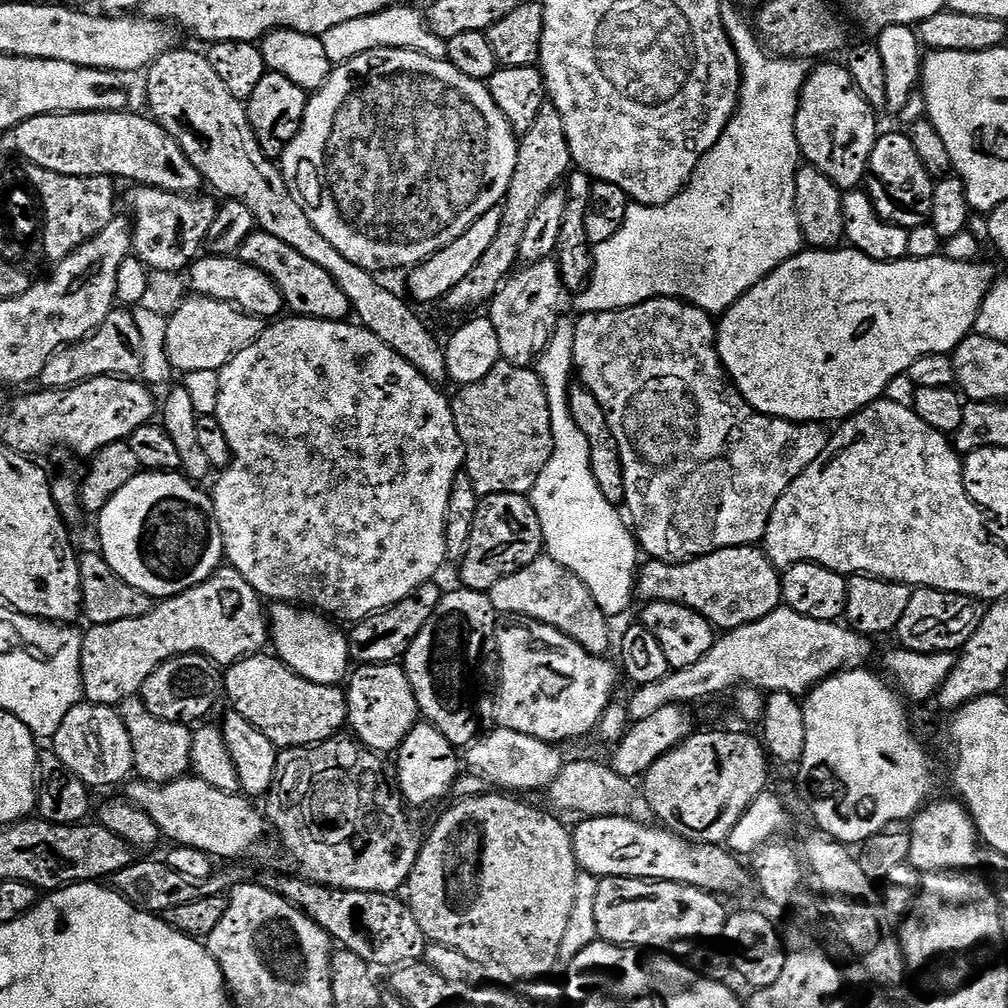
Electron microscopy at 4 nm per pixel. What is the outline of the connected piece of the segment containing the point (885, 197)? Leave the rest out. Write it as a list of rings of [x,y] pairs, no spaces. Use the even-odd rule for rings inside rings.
[[[903,131],[877,135],[868,163],[866,191],[886,223],[909,230],[929,223],[935,189],[934,177],[922,164],[922,158],[918,158],[914,142],[910,142],[908,135]]]

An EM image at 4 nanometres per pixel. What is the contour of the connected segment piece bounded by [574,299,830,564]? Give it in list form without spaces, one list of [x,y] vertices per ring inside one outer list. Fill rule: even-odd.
[[[647,300],[638,306],[630,306],[626,310],[617,312],[603,312],[602,314],[581,315],[576,321],[574,334],[574,372],[579,383],[598,398],[606,418],[610,422],[610,430],[620,447],[622,454],[622,470],[626,482],[626,516],[634,525],[634,535],[649,553],[653,560],[665,560],[675,564],[681,560],[693,560],[696,556],[705,556],[723,548],[737,548],[738,546],[756,546],[763,541],[766,526],[770,522],[770,514],[774,506],[778,506],[778,498],[786,494],[786,490],[826,450],[830,439],[830,432],[820,422],[797,422],[794,420],[778,420],[774,416],[767,416],[755,412],[742,398],[742,394],[732,383],[732,377],[724,369],[724,363],[716,349],[717,321],[707,312],[688,304],[685,300]]]

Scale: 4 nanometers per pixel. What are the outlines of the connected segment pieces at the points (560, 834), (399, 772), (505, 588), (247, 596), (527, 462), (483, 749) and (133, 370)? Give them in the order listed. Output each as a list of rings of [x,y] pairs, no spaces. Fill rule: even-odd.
[[[508,794],[492,795],[457,799],[456,805],[449,812],[441,814],[440,821],[432,828],[432,833],[426,836],[421,843],[420,853],[414,862],[414,870],[408,875],[406,903],[408,909],[414,914],[414,918],[418,918],[418,926],[422,926],[425,941],[450,946],[466,954],[466,958],[478,962],[478,966],[484,968],[485,977],[497,985],[516,986],[516,983],[519,985],[521,982],[535,982],[541,978],[551,977],[551,972],[555,970],[556,964],[558,965],[562,938],[566,934],[566,926],[570,926],[570,914],[574,914],[574,890],[576,889],[578,865],[569,825],[564,825],[559,820],[561,819],[559,815],[551,816],[550,813],[543,812],[540,808],[531,808],[530,805],[523,804],[520,800],[511,800],[513,797]]]
[[[418,722],[412,727],[410,734],[404,736],[394,759],[394,771],[404,803],[416,808],[424,808],[444,795],[447,797],[462,772],[462,760],[457,749],[452,747],[442,730],[427,722]]]
[[[545,554],[539,556],[530,566],[502,578],[487,592],[497,614],[504,612],[508,618],[527,618],[562,630],[574,642],[578,642],[590,654],[604,656],[604,623],[606,617],[600,611],[598,602],[592,600],[590,590],[566,566],[554,562]]]
[[[231,566],[217,568],[209,580],[182,594],[161,599],[142,618],[94,624],[87,630],[89,632],[83,633],[84,641],[80,655],[83,699],[89,704],[109,706],[119,706],[126,698],[137,695],[142,682],[146,682],[146,678],[150,678],[150,674],[154,674],[154,670],[158,670],[158,666],[162,666],[162,662],[170,658],[199,652],[201,656],[212,659],[217,666],[227,666],[247,656],[263,653],[270,640],[265,601],[256,593],[254,586],[250,586],[250,582],[246,582],[246,578],[242,578],[242,574],[238,574],[238,570]]]
[[[501,359],[500,363],[482,378],[482,382],[463,385],[450,403],[454,422],[458,426],[458,434],[464,443],[464,462],[470,482],[474,482],[474,490],[480,497],[490,494],[531,493],[534,482],[538,482],[538,474],[546,470],[546,462],[550,462],[550,454],[554,450],[554,430],[550,422],[550,402],[546,398],[546,390],[540,381],[540,375],[531,367],[514,366]]]
[[[496,726],[493,727],[493,732],[480,737],[468,745],[464,752],[465,763],[474,771],[477,775],[481,775],[487,780],[491,785],[496,785],[502,787],[499,789],[507,790],[510,792],[515,792],[514,790],[538,790],[546,788],[548,785],[552,784],[554,778],[558,776],[564,767],[566,760],[565,757],[562,758],[561,752],[556,749],[553,743],[549,741],[542,741],[538,738],[534,738],[532,735],[518,734],[514,730],[506,730],[505,728]]]
[[[113,310],[106,318],[106,322],[102,322],[99,330],[84,340],[79,340],[77,344],[69,344],[68,347],[60,349],[55,356],[52,356],[50,362],[46,362],[38,384],[44,390],[63,390],[99,376],[140,378],[143,374],[142,334],[134,323],[132,312]]]

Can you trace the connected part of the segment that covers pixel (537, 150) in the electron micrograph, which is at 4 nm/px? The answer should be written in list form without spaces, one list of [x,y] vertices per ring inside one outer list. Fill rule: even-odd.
[[[550,102],[544,103],[538,110],[538,118],[528,132],[519,137],[516,150],[516,169],[514,178],[508,187],[508,194],[502,201],[502,217],[498,238],[494,238],[490,250],[482,256],[478,266],[445,294],[442,307],[448,312],[468,312],[471,308],[491,305],[492,300],[499,294],[509,276],[517,271],[521,263],[520,251],[522,238],[526,234],[526,226],[530,226],[530,218],[542,200],[555,188],[565,183],[566,177],[573,171],[572,155],[566,138],[566,126],[562,126],[562,114]]]

